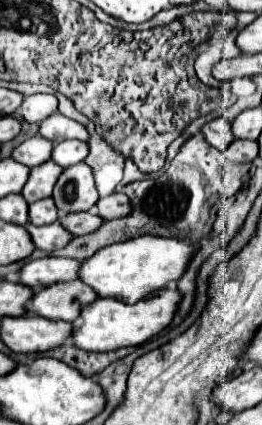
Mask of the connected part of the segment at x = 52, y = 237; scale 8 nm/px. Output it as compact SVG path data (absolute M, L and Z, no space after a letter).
M28 222L26 230L30 232L36 248L46 250L46 252L54 252L58 248L64 248L74 238L70 232L66 232L66 228L62 228L60 222L46 224L46 226L32 226Z

